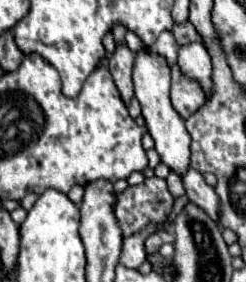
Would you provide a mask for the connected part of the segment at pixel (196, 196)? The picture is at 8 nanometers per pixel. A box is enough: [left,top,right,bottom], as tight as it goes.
[181,165,219,221]

